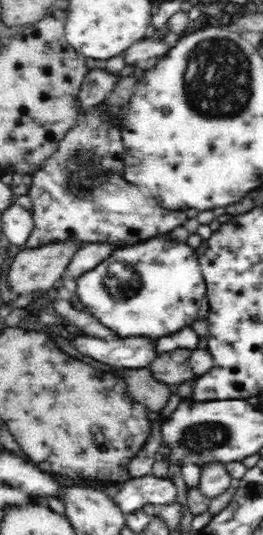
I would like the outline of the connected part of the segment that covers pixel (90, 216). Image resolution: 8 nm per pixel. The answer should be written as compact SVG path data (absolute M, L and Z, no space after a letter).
M100 110L81 116L77 125L74 125L57 144L53 157L48 159L41 169L32 176L32 185L27 192L33 207L31 214L34 228L25 245L27 248L39 248L52 245L57 241L80 240L84 242L110 242L112 244L134 244L146 241L158 234L170 233L174 228L183 226L188 220L189 211L168 210L153 199L150 191L145 188L136 188L134 184L124 180L124 148L120 138L120 130L110 126L110 120L100 114Z

